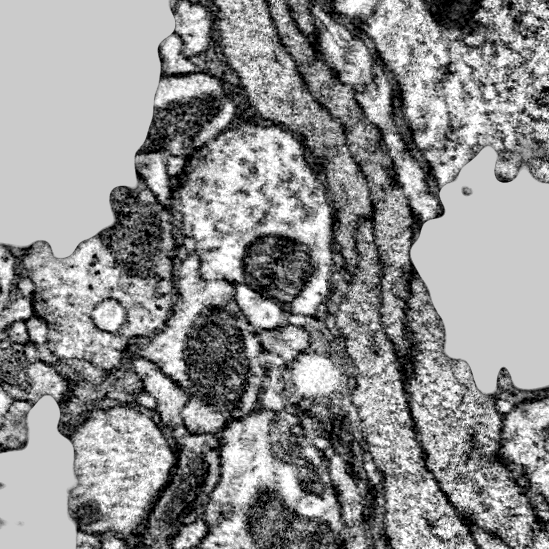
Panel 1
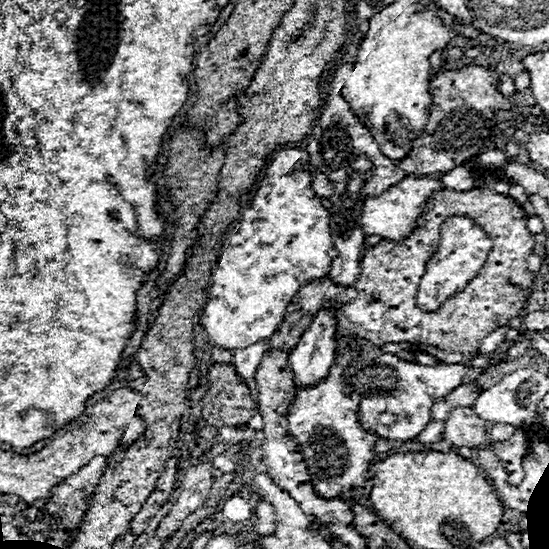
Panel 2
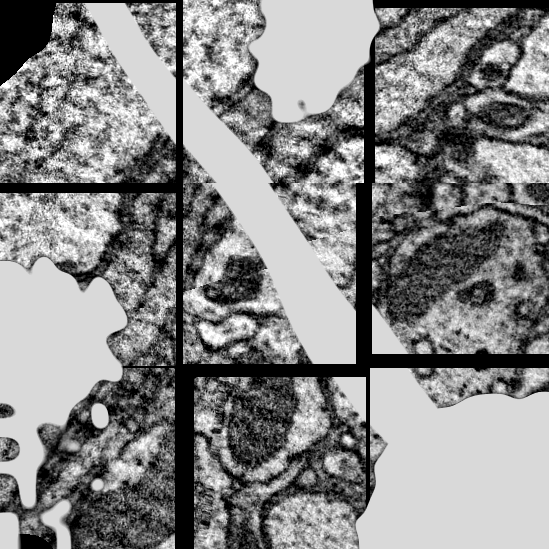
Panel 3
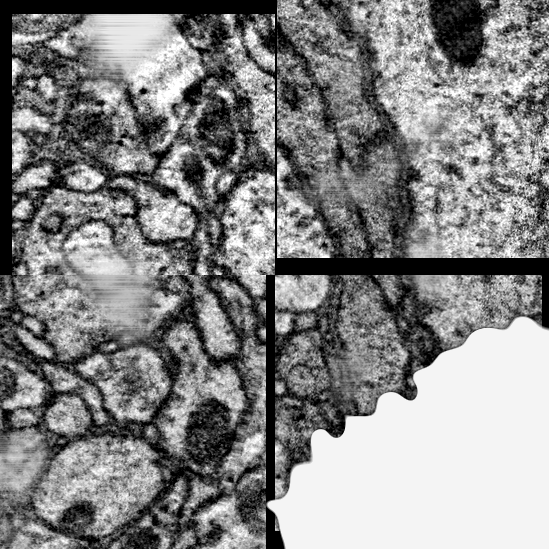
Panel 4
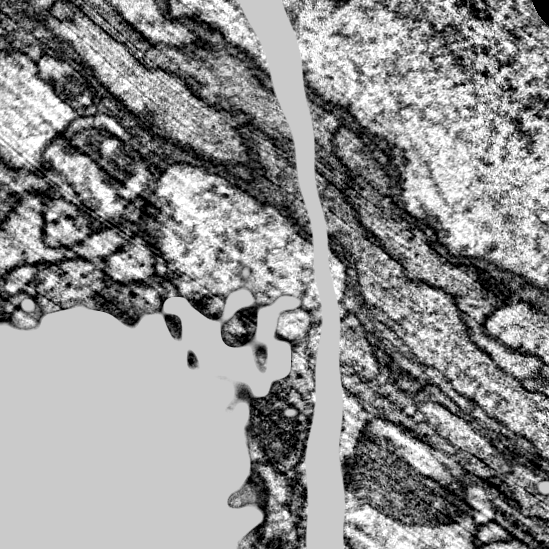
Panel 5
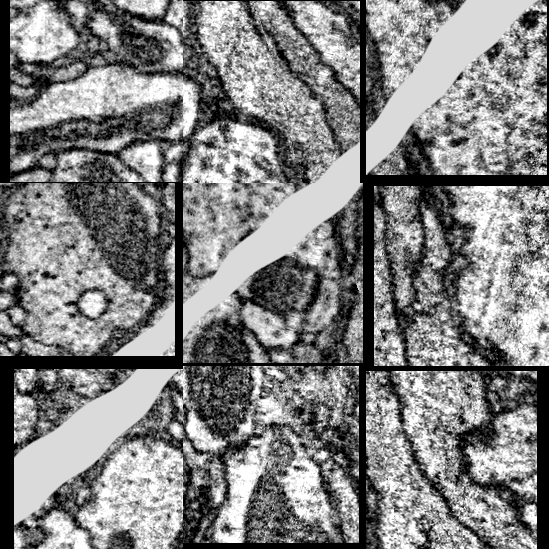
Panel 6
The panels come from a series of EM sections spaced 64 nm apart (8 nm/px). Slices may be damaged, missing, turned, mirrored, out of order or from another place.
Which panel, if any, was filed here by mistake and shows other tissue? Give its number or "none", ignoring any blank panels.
none

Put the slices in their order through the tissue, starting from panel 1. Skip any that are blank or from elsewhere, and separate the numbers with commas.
1, 6, 3, 5, 4, 2

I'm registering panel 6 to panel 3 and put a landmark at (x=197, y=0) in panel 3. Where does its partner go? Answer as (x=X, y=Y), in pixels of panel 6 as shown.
(x=482, y=72)

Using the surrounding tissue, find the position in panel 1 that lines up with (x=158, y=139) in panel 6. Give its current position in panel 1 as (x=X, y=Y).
(x=161, y=146)

